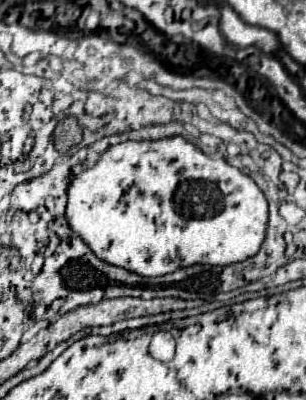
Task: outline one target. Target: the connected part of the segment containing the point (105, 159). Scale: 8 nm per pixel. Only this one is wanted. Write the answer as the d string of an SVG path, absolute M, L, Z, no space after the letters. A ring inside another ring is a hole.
M172 136L172 138L160 138L160 140L130 140L130 142L120 142L110 146L106 152L100 154L100 158L96 160L94 166L86 168L84 164L74 166L74 170L70 170L70 182L68 182L68 204L66 204L66 222L68 226L90 246L90 250L104 262L126 268L134 274L140 276L164 276L170 274L178 268L184 266L192 266L192 264L212 264L212 266L228 266L228 264L236 264L242 262L250 256L254 256L264 240L266 234L266 224L268 224L268 202L266 196L262 194L262 190L256 186L256 182L246 176L244 172L240 172L238 168L230 166L224 158L210 158L206 156L200 148L196 148L192 142L188 142L182 136Z

